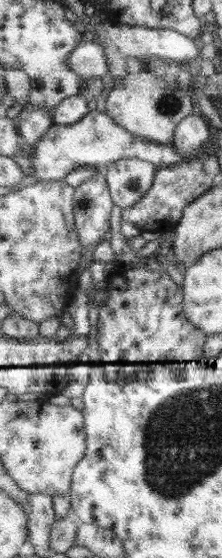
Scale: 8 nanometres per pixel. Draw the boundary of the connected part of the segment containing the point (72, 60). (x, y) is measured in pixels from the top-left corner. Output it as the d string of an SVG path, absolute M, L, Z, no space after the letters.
M96 40L83 43L72 52L72 56L68 58L68 65L72 67L72 71L80 74L82 81L84 79L108 79L108 62L106 62L106 54L104 48L96 43Z

